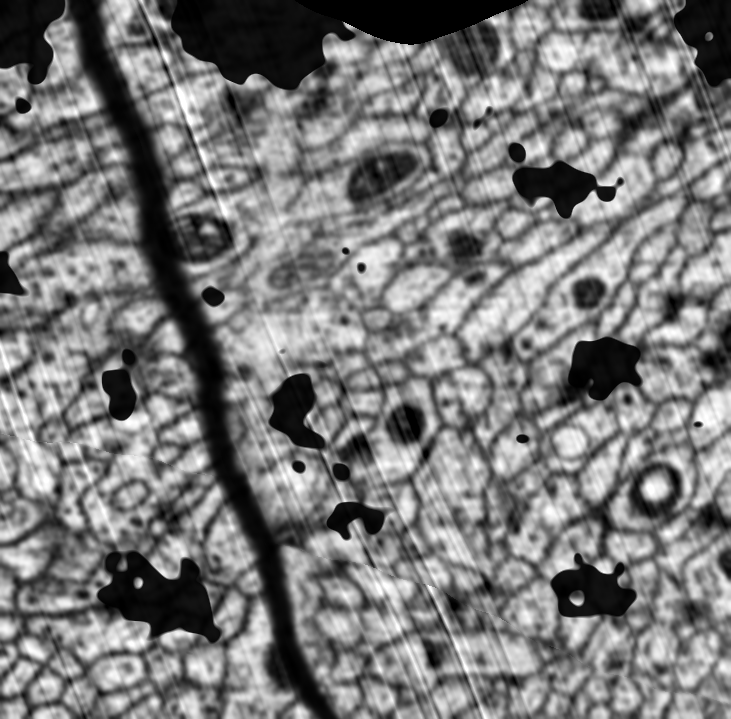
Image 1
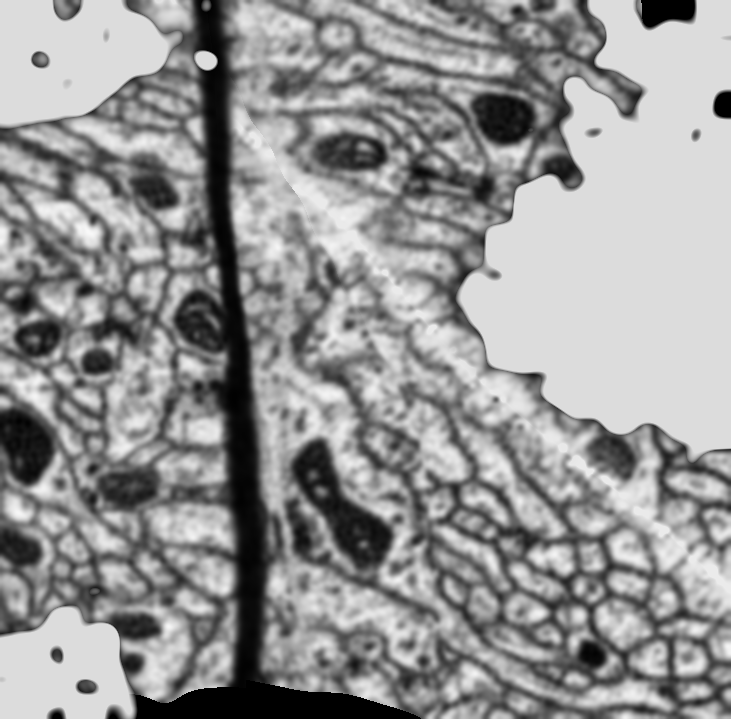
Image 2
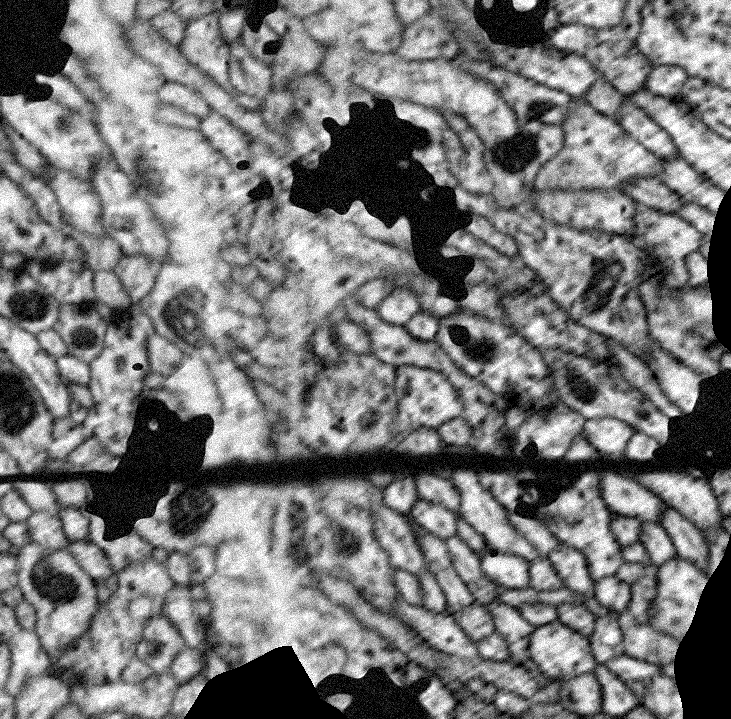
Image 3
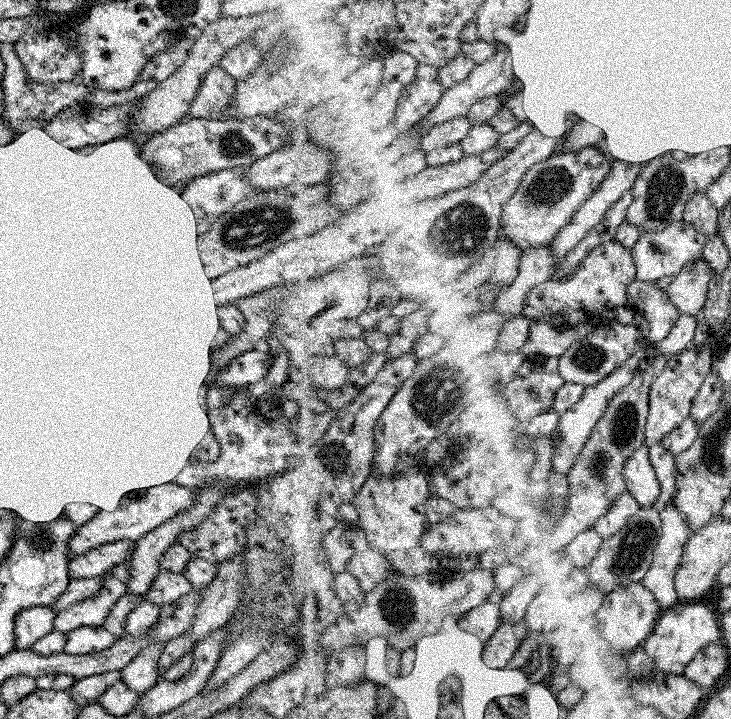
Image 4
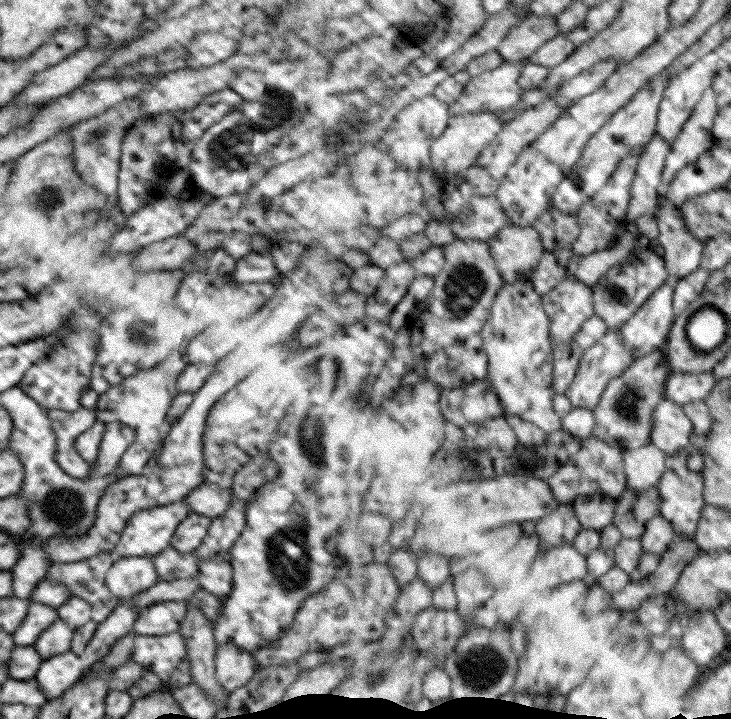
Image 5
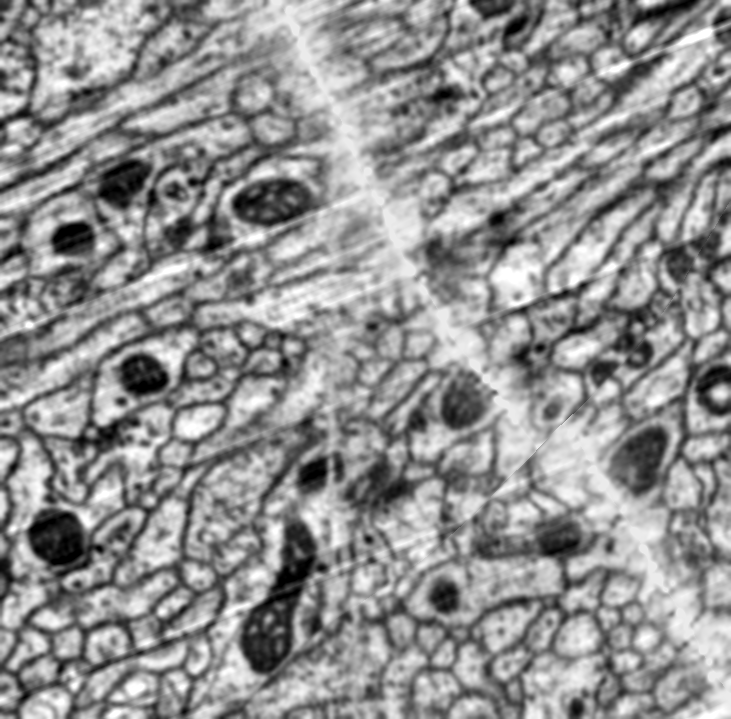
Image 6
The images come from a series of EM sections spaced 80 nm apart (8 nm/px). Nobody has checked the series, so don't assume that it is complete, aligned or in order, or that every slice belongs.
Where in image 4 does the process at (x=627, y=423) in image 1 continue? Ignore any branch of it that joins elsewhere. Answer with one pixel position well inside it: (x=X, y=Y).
(x=654, y=314)

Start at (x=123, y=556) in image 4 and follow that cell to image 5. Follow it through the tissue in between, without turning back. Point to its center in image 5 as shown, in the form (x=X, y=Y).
(x=114, y=510)

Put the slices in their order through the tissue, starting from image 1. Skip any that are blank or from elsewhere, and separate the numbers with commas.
1, 5, 6, 2, 3, 4

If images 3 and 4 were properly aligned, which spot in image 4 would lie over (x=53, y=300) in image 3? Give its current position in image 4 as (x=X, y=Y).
(x=563, y=354)

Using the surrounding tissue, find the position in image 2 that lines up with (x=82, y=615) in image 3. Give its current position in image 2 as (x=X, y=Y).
(x=170, y=651)

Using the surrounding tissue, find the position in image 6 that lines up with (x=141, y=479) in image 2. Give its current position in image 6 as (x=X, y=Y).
(x=554, y=527)

